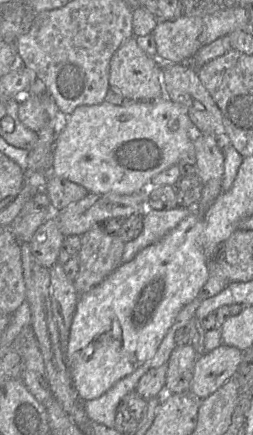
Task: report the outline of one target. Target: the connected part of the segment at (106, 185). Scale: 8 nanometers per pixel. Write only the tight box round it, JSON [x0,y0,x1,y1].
[51,96,196,195]

